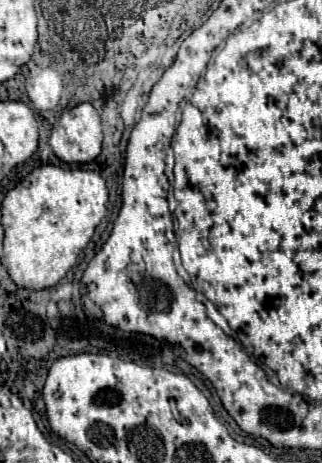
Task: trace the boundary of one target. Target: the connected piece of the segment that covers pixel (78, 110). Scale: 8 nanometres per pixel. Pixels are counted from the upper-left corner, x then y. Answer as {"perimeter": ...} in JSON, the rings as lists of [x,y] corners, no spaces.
{"perimeter":[[[80,103],[66,111],[52,129],[48,145],[62,163],[90,163],[100,155],[102,125],[90,103]]]}

